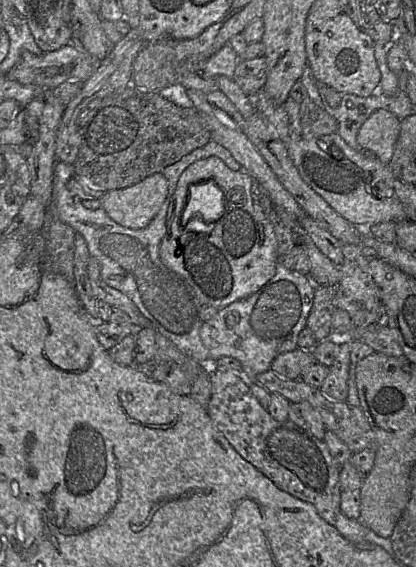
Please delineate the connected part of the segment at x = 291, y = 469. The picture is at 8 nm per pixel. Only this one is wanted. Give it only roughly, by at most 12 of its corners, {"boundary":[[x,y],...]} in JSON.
{"boundary":[[210,371],[206,411],[235,451],[349,540],[340,466],[275,420],[240,372]]}

